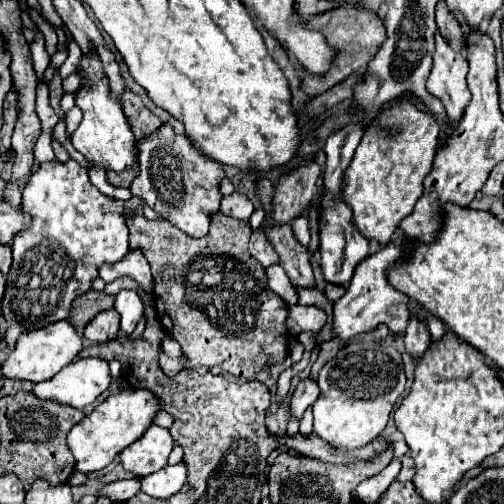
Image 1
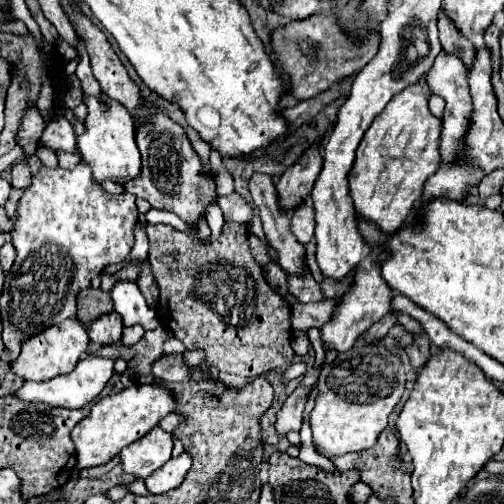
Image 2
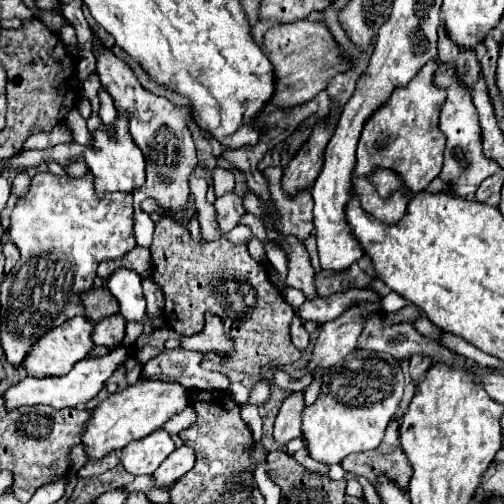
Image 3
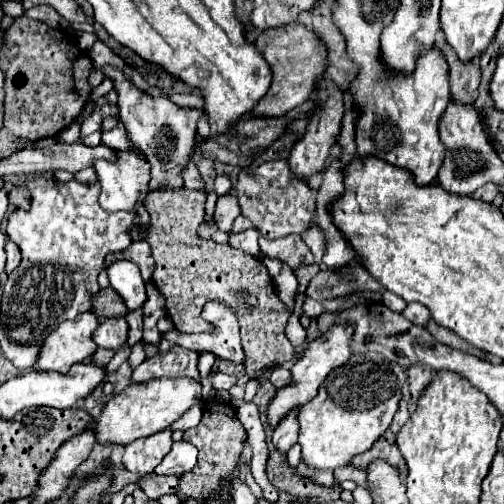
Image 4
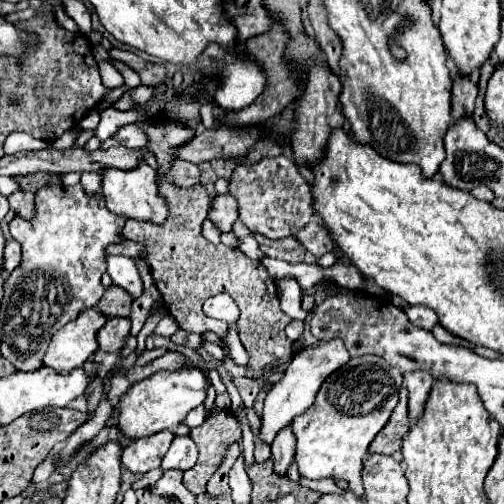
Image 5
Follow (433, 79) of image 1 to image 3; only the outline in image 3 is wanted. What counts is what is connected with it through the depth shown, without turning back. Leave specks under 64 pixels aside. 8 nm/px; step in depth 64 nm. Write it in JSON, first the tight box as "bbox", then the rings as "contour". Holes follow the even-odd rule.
{"bbox":[434,60,500,196],"contour":[[[436,60],[438,70],[434,74],[434,86],[446,90],[446,102],[440,110],[440,130],[446,136],[446,150],[444,150],[444,168],[440,172],[442,182],[452,186],[452,192],[456,196],[468,196],[474,194],[480,186],[480,182],[494,172],[500,170],[500,166],[486,158],[482,154],[482,144],[480,144],[480,124],[478,124],[478,112],[472,104],[470,88],[464,86],[464,82],[458,78],[458,72],[452,64],[444,64],[442,60]]]}

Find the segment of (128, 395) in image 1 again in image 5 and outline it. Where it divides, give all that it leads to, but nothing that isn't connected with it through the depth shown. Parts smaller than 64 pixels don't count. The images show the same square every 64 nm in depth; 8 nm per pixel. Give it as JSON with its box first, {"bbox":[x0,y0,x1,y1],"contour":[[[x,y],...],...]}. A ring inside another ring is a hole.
{"bbox":[114,368,208,440],"contour":[[[186,368],[180,372],[156,372],[154,376],[132,384],[128,392],[120,396],[116,404],[118,422],[114,428],[118,428],[120,436],[128,440],[150,436],[160,430],[174,430],[192,408],[204,404],[206,386],[208,376],[204,376],[198,368]]]}

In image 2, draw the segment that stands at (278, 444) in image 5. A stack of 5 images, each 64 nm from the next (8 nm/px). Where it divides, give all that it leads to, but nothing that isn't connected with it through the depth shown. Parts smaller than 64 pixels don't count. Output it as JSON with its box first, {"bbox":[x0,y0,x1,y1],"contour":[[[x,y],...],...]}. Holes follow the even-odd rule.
{"bbox":[276,386,312,434],"contour":[[[298,386],[284,402],[282,410],[278,412],[278,420],[276,420],[276,430],[280,434],[288,434],[290,430],[300,430],[302,426],[302,412],[306,406],[306,400],[310,396],[312,388],[306,386]]]}

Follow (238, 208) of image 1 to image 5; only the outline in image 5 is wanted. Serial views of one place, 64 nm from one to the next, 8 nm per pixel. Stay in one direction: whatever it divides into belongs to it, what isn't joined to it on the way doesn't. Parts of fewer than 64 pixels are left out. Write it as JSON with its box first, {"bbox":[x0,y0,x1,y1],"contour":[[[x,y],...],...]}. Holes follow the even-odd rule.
{"bbox":[210,194,238,232],"contour":[[[222,194],[216,196],[212,212],[210,212],[212,222],[220,232],[232,232],[232,224],[238,218],[238,202],[232,194]]]}

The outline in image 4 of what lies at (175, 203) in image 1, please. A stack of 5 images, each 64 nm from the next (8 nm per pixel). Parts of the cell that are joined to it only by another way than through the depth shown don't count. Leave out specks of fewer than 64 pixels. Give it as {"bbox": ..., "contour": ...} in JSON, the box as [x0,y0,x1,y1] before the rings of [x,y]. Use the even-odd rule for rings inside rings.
{"bbox":[102,66,200,192],"contour":[[[104,66],[102,72],[114,84],[114,92],[118,94],[120,120],[124,122],[130,140],[134,142],[134,146],[140,148],[140,152],[146,156],[148,164],[152,166],[152,180],[148,192],[160,188],[170,188],[170,190],[184,188],[184,180],[180,174],[194,156],[194,148],[196,148],[194,136],[196,136],[196,122],[200,120],[200,110],[180,108],[166,96],[150,96],[148,92],[134,86],[132,80],[116,68]]]}

